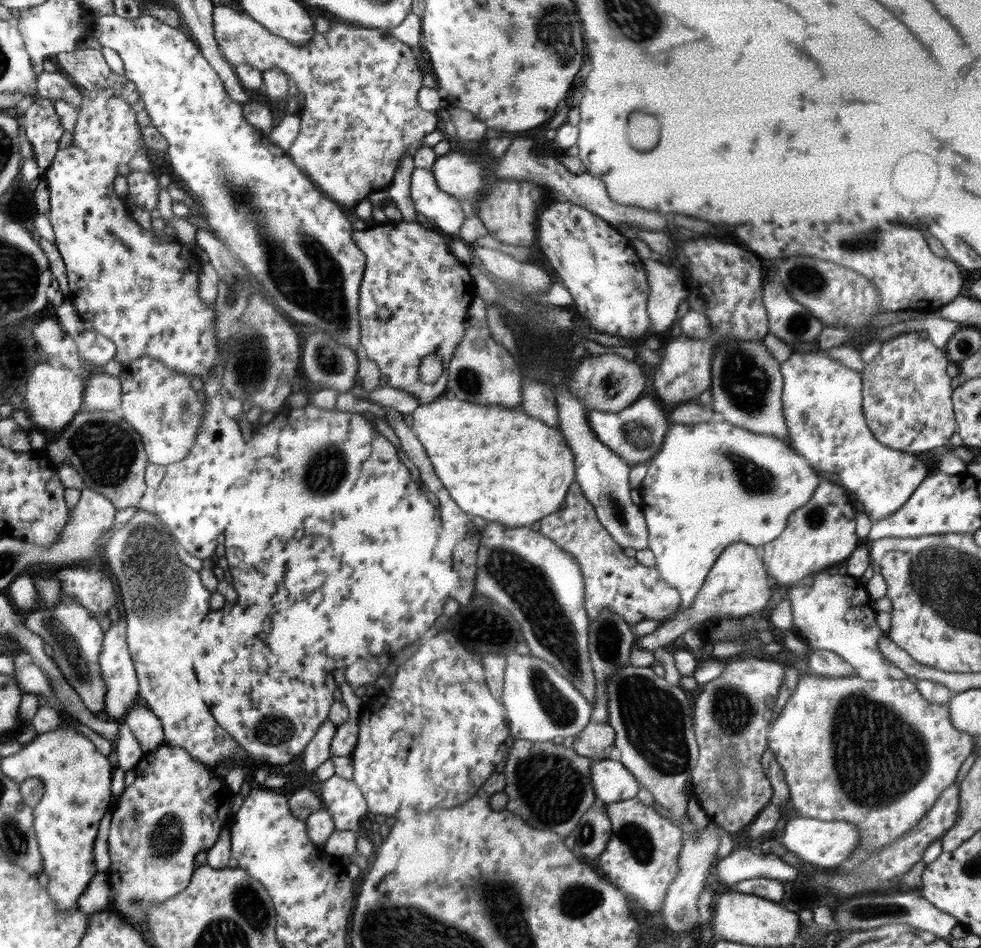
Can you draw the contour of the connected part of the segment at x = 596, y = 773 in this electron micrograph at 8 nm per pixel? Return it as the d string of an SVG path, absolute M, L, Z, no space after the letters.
M593 760L591 774L592 789L604 805L635 798L639 792L638 782L620 761Z

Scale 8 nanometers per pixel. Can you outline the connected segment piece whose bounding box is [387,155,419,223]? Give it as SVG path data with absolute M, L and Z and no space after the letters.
M408 155L402 157L393 181L387 188L390 200L400 209L401 221L407 223L419 220L410 192L411 174L414 169L413 157Z

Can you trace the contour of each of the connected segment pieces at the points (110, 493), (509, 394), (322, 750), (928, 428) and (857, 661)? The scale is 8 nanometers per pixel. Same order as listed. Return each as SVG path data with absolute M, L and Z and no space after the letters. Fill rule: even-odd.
M80 410L64 431L60 432L58 440L46 446L44 451L56 465L68 460L82 477L84 486L111 500L116 509L140 506L147 490L145 471L149 462L140 434L123 419L119 411Z
M468 320L464 339L453 352L448 363L448 380L446 391L454 392L454 398L474 404L496 404L504 408L518 408L523 391L520 366L514 356L492 339L488 324L476 324Z
M325 720L320 728L317 728L314 738L306 745L302 755L303 772L302 774L312 775L315 770L331 758L330 745L337 726Z
M916 331L903 333L892 340L880 343L880 352L874 360L864 365L861 374L864 418L870 432L880 444L892 450L919 455L948 445L950 437L957 432L952 402L953 388L947 374L949 362L945 349L936 348L927 339L922 340ZM904 380L912 380L914 384L912 398L878 396L870 400L870 394L898 394L896 388Z
M826 570L814 575L812 585L803 582L790 584L788 590L789 601L792 607L793 632L810 650L829 650L835 652L845 663L853 668L853 674L864 680L878 681L883 678L906 679L908 676L895 664L888 662L879 649L879 638L886 636L876 623L877 612L872 608L865 585L861 580L850 576L834 574L830 576Z

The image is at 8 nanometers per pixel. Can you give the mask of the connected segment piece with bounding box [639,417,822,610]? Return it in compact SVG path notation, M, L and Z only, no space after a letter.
M718 417L710 422L696 422L691 424L670 422L667 434L662 440L661 449L646 463L648 464L648 471L639 487L640 494L643 496L642 504L639 507L644 513L649 534L649 545L647 548L654 553L656 561L655 567L658 569L660 578L664 582L671 584L672 588L675 588L680 593L681 603L679 608L681 610L688 610L692 606L696 594L698 594L706 576L710 573L712 565L729 544L743 542L749 544L751 547L758 548L758 546L764 546L776 540L786 528L788 516L810 500L822 476L811 464L808 464L808 461L803 456L792 452L792 449L784 441L780 441L771 435L752 433L744 430L742 427L732 426L729 422Z

